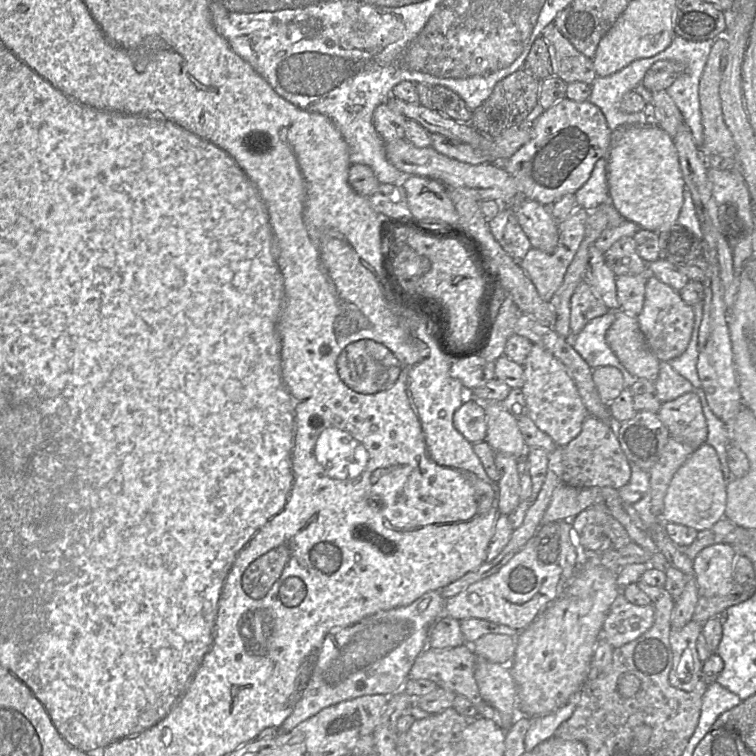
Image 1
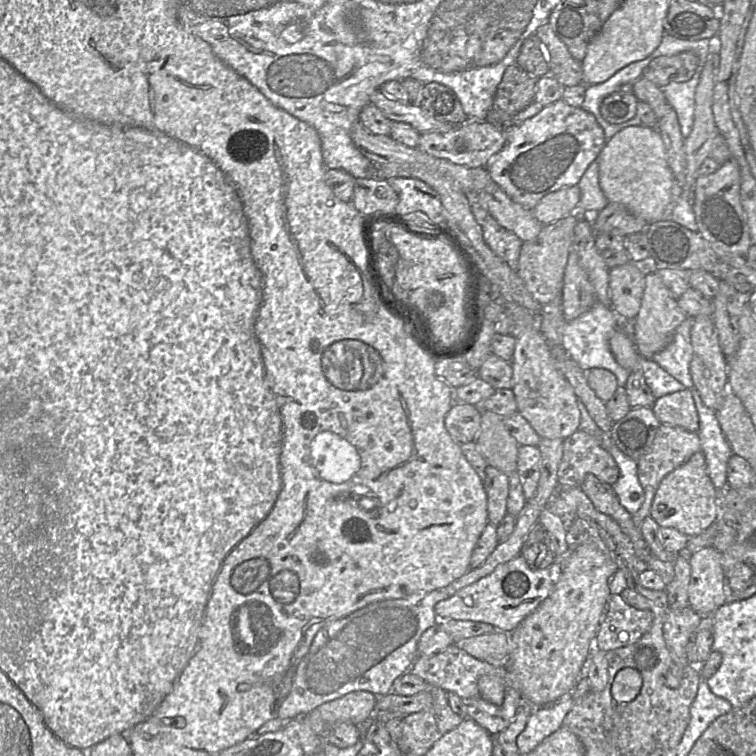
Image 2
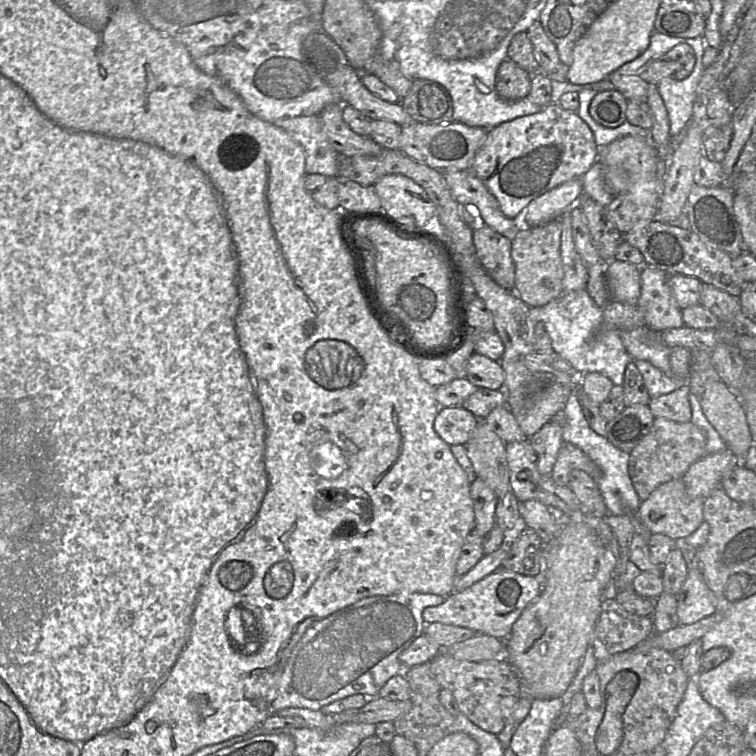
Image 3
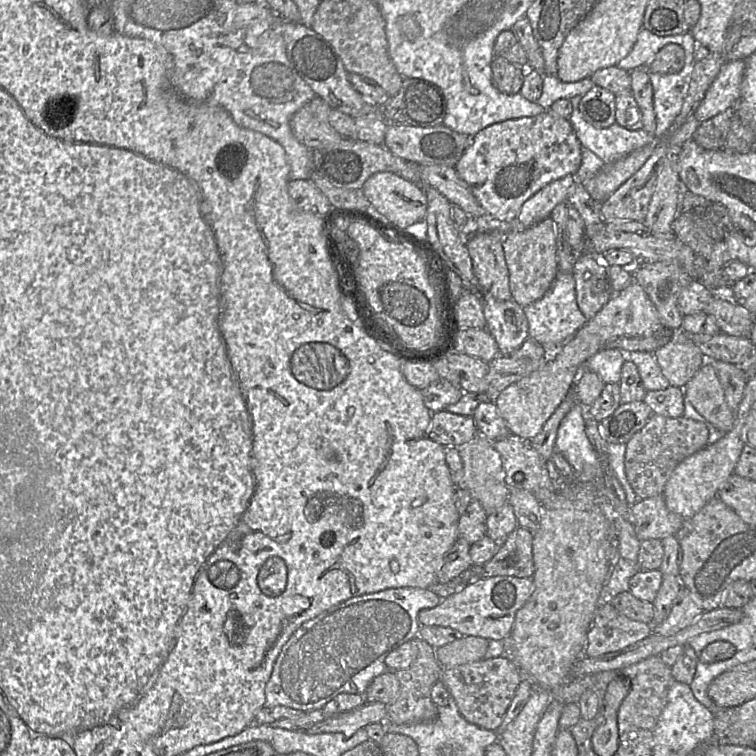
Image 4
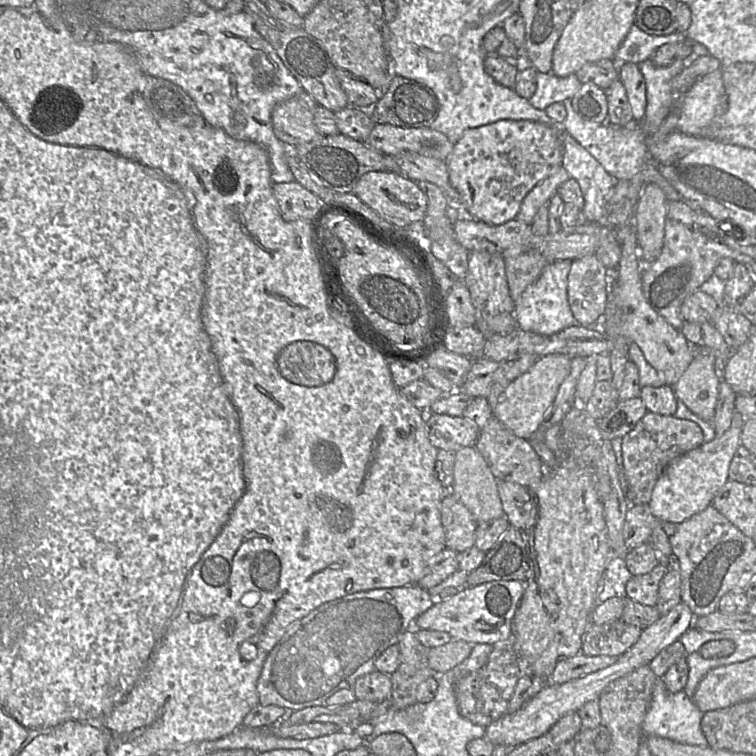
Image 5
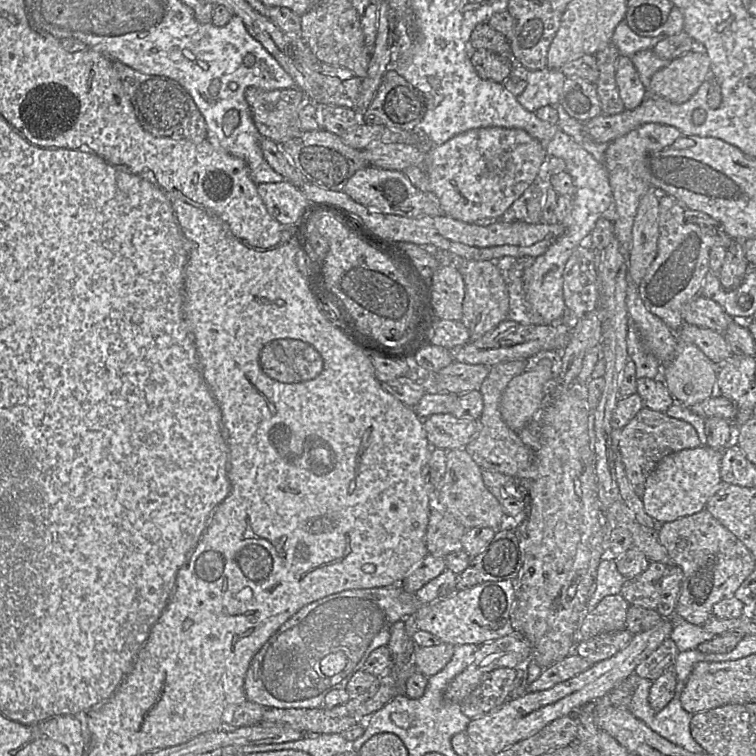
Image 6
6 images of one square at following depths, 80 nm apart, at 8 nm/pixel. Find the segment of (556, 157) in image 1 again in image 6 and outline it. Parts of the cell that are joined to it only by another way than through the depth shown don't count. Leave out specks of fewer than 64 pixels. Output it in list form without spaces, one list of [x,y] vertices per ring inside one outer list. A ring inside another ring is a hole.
[[[483,127],[467,130],[425,151],[423,169],[431,192],[437,197],[443,215],[476,225],[489,225],[502,218],[511,205],[537,179],[542,164],[549,158],[542,144],[519,128]]]

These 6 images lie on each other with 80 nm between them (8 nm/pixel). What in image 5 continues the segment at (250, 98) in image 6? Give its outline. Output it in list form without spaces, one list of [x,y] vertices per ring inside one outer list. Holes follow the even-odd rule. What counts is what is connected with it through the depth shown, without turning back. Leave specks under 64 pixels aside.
[[[305,91],[277,104],[272,112],[272,125],[277,138],[296,146],[321,135],[314,123],[318,106],[321,105]]]

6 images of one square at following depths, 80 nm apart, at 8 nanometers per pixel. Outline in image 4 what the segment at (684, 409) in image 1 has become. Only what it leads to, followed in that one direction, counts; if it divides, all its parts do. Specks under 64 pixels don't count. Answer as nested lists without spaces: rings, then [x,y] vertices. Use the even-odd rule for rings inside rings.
[[[669,386],[664,390],[647,391],[642,401],[655,415],[667,418],[683,417],[684,391],[682,387]]]

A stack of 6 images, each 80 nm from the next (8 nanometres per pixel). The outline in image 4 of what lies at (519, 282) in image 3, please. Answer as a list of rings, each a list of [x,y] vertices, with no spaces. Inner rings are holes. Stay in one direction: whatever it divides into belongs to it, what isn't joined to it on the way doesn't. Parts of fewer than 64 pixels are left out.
[[[547,217],[531,227],[508,233],[503,238],[503,250],[512,299],[522,307],[541,299],[560,272],[554,221]]]

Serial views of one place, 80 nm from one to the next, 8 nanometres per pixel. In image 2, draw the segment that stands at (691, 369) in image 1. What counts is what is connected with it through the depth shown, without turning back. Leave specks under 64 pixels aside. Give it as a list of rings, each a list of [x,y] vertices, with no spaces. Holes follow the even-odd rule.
[[[687,318],[674,333],[671,343],[662,351],[654,354],[652,360],[687,389],[694,389],[690,374],[690,363],[693,357],[691,329],[693,319]]]

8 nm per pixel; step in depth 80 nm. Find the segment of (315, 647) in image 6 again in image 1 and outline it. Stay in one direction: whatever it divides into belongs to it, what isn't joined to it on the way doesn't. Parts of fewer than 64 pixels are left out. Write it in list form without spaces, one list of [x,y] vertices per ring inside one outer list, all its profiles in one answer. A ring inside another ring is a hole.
[[[440,590],[430,591],[407,606],[379,611],[354,625],[333,629],[329,632],[323,641],[307,691],[302,695],[297,706],[281,727],[289,732],[328,706],[365,695],[383,694],[391,696],[402,690],[415,659],[427,647],[430,627],[444,616],[445,602],[446,600],[441,595]]]

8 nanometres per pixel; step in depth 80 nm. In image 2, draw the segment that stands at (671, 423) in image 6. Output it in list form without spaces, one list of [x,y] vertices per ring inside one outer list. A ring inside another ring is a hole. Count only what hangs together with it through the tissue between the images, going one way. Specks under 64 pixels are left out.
[[[665,424],[659,426],[651,449],[636,461],[638,479],[644,491],[642,506],[636,514],[632,515],[636,526],[639,527],[644,519],[650,516],[652,501],[660,482],[700,449],[701,442],[698,432],[689,432],[682,428]]]

